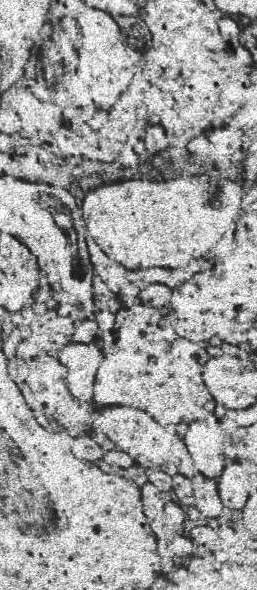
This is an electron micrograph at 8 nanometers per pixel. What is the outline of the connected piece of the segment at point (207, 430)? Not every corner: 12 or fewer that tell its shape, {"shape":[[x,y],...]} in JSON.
{"shape":[[206,422],[184,438],[196,472],[216,478],[224,468],[222,440]]}

